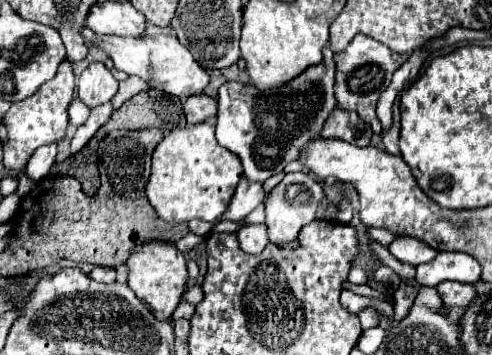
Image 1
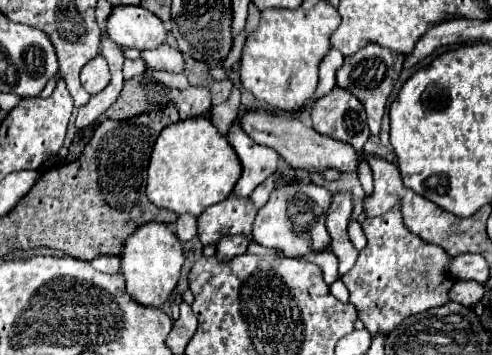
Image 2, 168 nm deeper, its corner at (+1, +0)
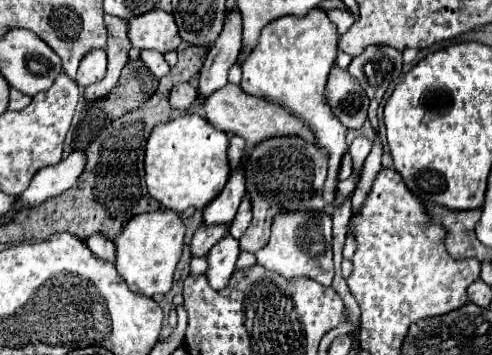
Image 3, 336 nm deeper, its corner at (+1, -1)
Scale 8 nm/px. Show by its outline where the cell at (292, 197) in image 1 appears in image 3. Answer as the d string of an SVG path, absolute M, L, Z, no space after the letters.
M280 213L274 219L272 235L266 247L256 253L258 265L268 271L276 271L286 279L308 277L322 285L330 285L334 279L334 263L332 263L332 219L328 213Z

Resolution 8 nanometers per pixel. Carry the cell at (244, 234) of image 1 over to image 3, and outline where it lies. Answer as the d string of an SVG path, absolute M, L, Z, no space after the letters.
M226 235L224 239L220 239L206 255L208 259L208 269L206 269L206 277L212 289L224 289L228 287L228 281L234 273L234 265L236 259L240 255L238 249L238 241L232 235Z

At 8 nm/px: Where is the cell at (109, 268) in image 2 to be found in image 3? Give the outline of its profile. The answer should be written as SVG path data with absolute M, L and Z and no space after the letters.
M90 235L90 237L86 239L86 245L92 249L94 255L98 255L98 257L104 259L104 261L114 261L114 257L116 257L114 241L104 239L104 235Z

